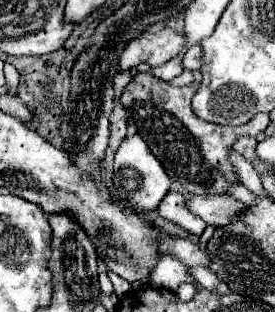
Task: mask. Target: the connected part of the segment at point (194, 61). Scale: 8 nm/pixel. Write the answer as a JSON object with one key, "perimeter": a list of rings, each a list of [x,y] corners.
{"perimeter":[[[192,46],[184,56],[186,70],[200,70],[202,68],[202,46]]]}

